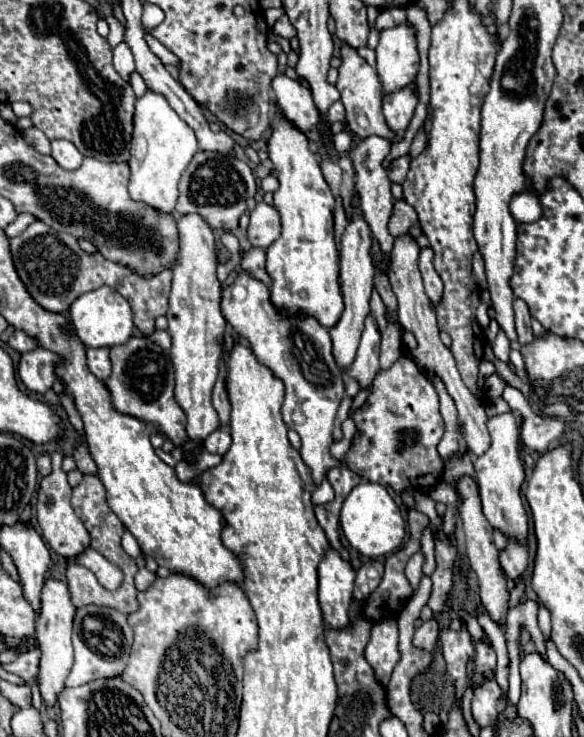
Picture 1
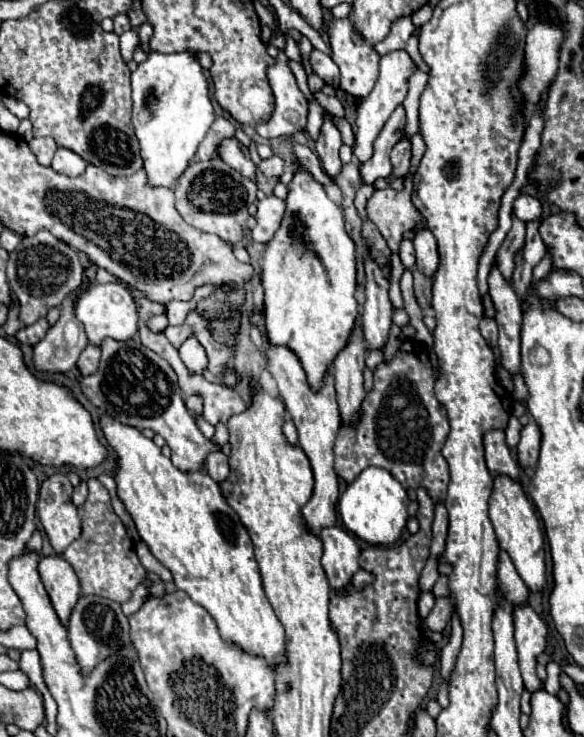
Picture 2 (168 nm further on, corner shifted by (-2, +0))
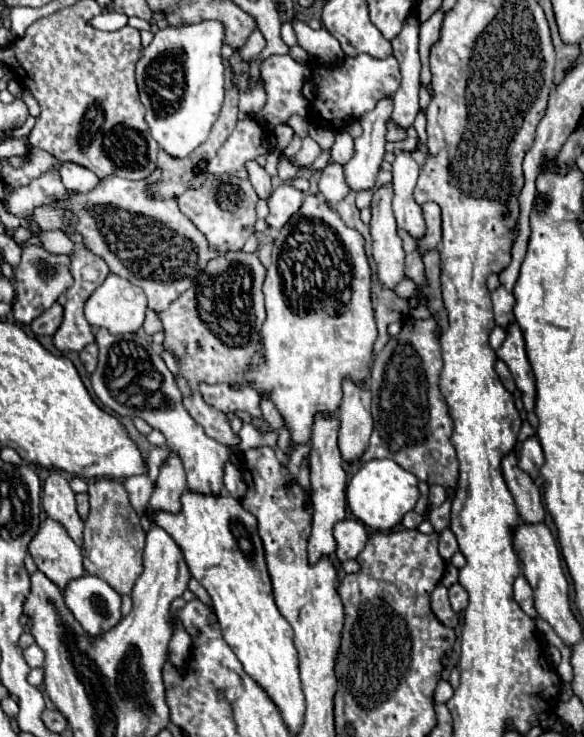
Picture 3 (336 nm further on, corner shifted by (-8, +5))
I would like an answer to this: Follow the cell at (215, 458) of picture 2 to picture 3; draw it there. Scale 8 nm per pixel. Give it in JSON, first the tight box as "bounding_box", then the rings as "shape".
{"bounding_box":[224,461,246,499],"shape":[[[226,461],[226,467],[224,467],[224,487],[236,499],[240,499],[246,493],[246,483],[242,481],[240,469],[232,461]]]}

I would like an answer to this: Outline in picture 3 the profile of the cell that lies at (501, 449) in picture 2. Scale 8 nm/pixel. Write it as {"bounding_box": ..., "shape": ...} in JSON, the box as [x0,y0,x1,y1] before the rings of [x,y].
{"bounding_box":[502,453,544,523],"shape":[[[514,453],[504,455],[502,473],[504,473],[504,479],[506,479],[510,493],[514,495],[520,519],[526,523],[544,521],[541,492],[534,484],[532,477],[518,467],[518,459]]]}

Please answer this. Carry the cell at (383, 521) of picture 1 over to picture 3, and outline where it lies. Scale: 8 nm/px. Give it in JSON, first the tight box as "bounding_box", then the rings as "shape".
{"bounding_box":[346,459,418,531],"shape":[[[374,459],[362,463],[346,489],[346,499],[352,515],[376,531],[390,531],[392,527],[396,527],[402,517],[414,509],[418,497],[418,479],[392,459]]]}

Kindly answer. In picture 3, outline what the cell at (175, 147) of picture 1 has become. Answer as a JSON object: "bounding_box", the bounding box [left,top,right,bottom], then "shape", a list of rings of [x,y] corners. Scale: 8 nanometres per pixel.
{"bounding_box":[136,21,224,159],"shape":[[[202,21],[196,25],[166,27],[158,31],[152,43],[144,49],[144,55],[136,63],[136,83],[140,91],[142,105],[146,107],[146,123],[152,137],[158,141],[160,149],[174,159],[188,157],[198,145],[202,145],[212,125],[218,119],[220,107],[224,103],[224,65],[220,57],[224,39],[224,27],[220,21]]]}

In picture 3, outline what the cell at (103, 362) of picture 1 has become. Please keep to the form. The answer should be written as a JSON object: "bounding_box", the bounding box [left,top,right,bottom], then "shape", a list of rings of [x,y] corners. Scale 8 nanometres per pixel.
{"bounding_box":[80,343,98,373],"shape":[[[92,343],[92,345],[84,347],[84,349],[80,351],[80,361],[82,361],[84,369],[86,369],[88,373],[92,373],[92,371],[96,369],[96,365],[98,365],[98,345]]]}

